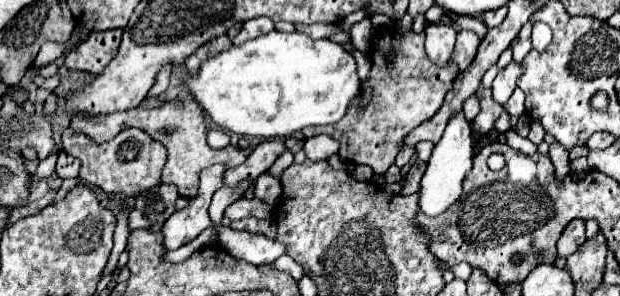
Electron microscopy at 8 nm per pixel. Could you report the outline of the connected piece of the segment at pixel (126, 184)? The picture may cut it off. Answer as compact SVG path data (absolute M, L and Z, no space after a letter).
M73 129L63 131L63 149L81 161L81 181L97 185L107 193L123 193L127 197L137 197L141 191L153 189L161 183L161 169L167 159L167 151L161 143L151 139L141 129L125 129L107 143L93 143L91 139L77 135Z

